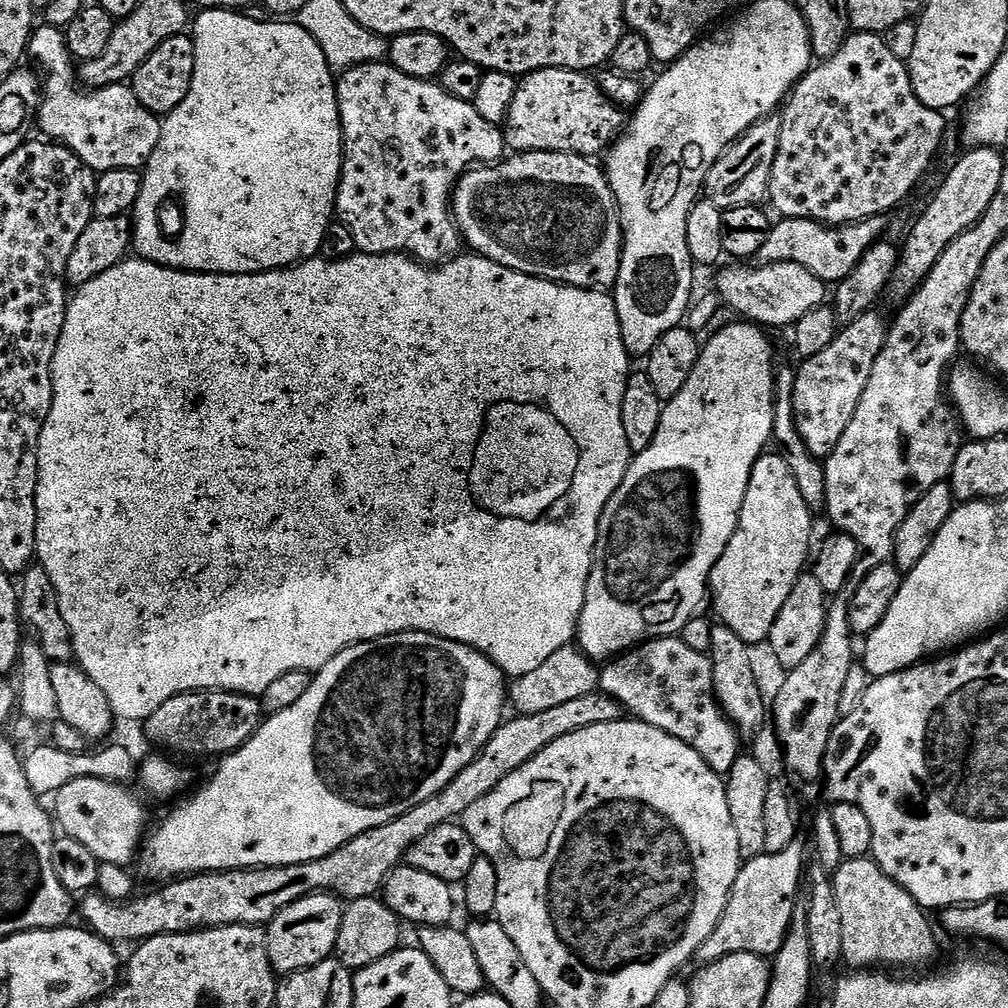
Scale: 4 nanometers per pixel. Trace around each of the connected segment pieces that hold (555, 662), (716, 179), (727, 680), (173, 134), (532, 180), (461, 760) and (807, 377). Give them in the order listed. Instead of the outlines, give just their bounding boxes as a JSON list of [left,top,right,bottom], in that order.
[[508,645,599,715],[702,114,780,208],[706,622,770,737],[132,8,344,276],[452,152,624,290],[142,632,506,882],[794,312,889,457]]

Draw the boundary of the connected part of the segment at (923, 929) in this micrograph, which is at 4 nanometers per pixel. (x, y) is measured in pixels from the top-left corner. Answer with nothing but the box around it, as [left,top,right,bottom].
[832,858,936,970]

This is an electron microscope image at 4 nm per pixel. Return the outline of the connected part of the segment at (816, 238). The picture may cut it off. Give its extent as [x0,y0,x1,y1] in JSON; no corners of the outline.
[758,216,887,286]

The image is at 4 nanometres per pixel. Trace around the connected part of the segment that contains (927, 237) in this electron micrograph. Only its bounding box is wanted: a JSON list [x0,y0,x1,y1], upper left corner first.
[886,148,1006,302]

